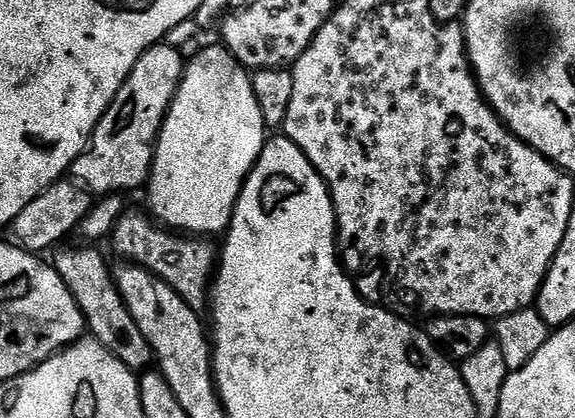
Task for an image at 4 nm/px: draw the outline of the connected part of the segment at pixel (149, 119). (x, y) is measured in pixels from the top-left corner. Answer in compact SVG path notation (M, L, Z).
M156 45L139 58L137 65L133 65L131 76L121 85L106 113L99 118L86 151L71 167L74 182L99 197L108 193L128 193L134 187L142 188L146 184L151 177L155 141L163 128L163 118L167 116L183 79L185 59L179 55L182 54L174 47Z

